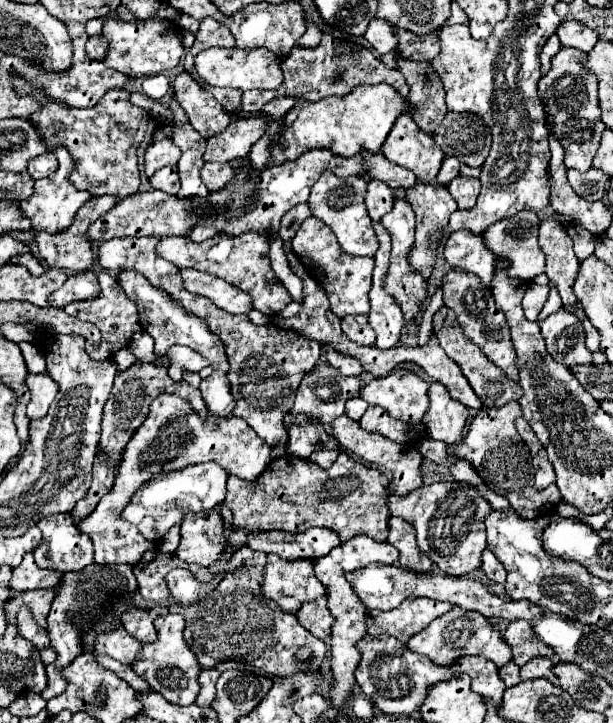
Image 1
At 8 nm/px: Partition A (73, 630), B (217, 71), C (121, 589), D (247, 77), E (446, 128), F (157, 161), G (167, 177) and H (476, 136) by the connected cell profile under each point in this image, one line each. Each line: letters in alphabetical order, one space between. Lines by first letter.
A C
B D
E H
F
G

